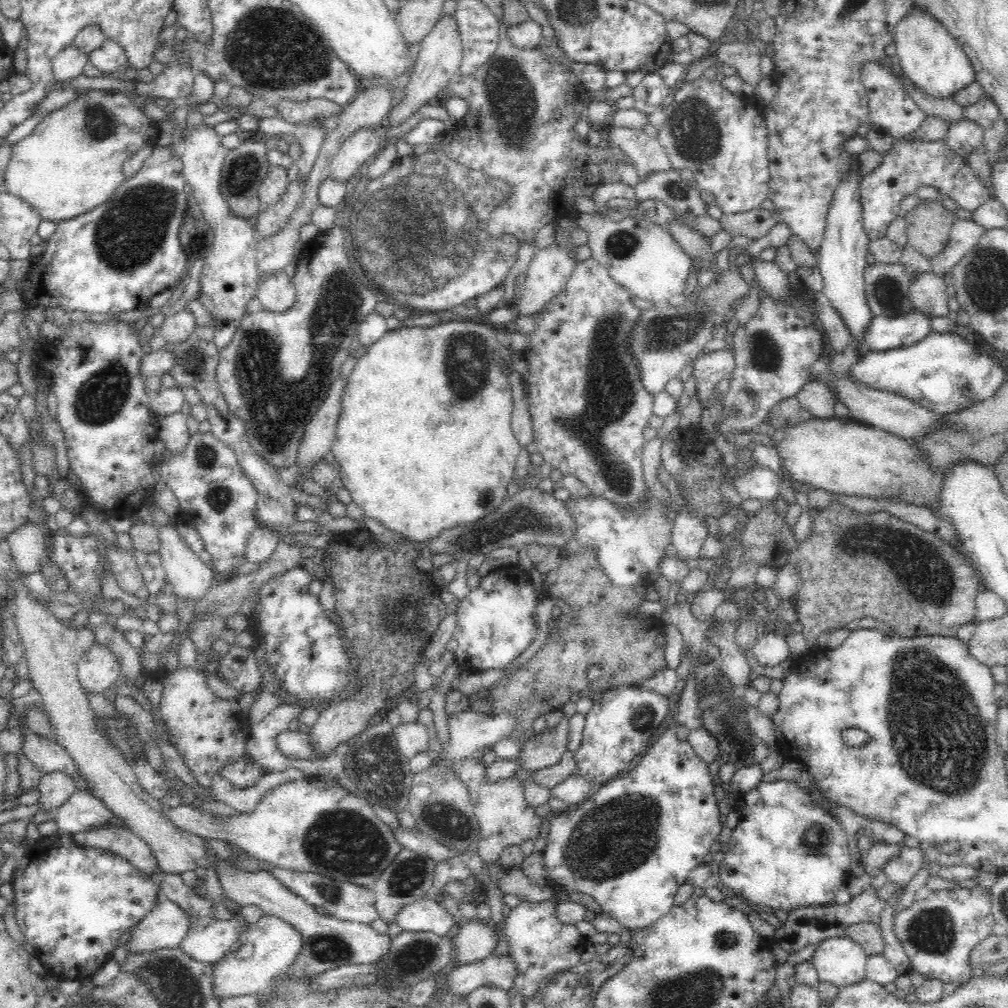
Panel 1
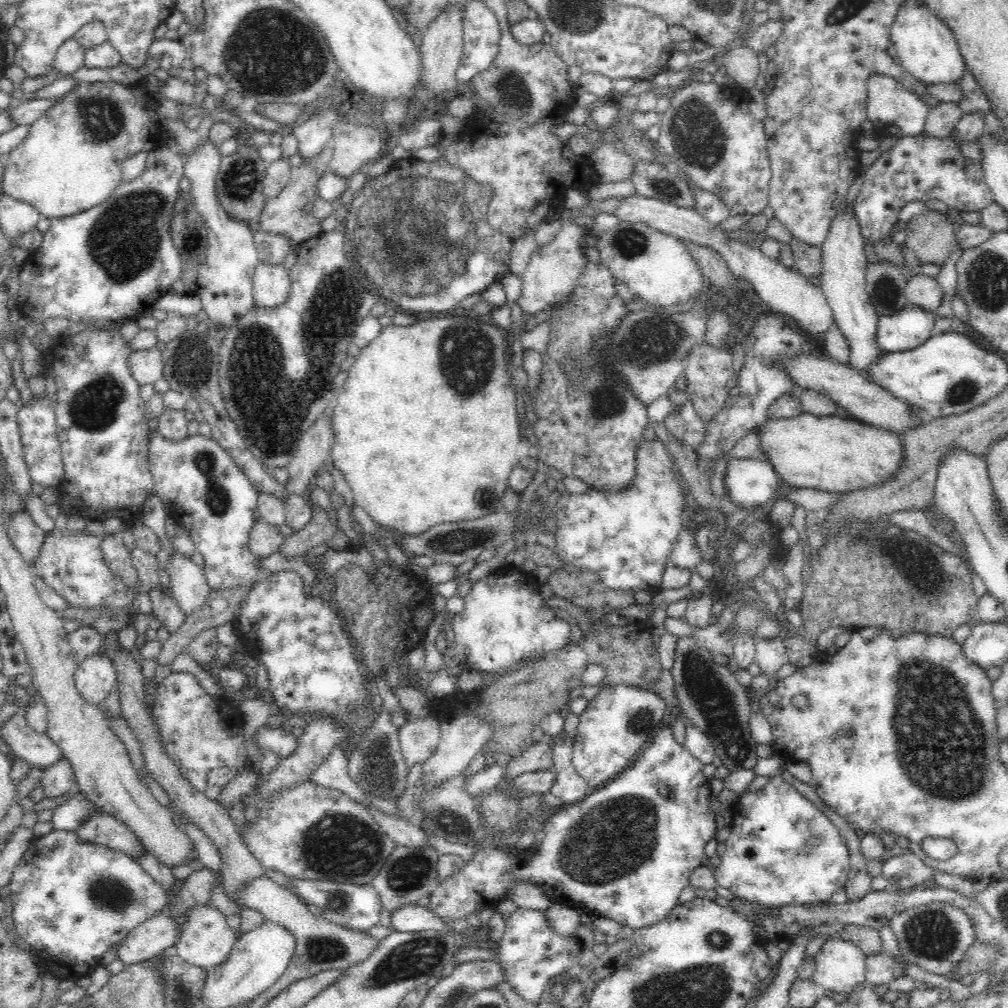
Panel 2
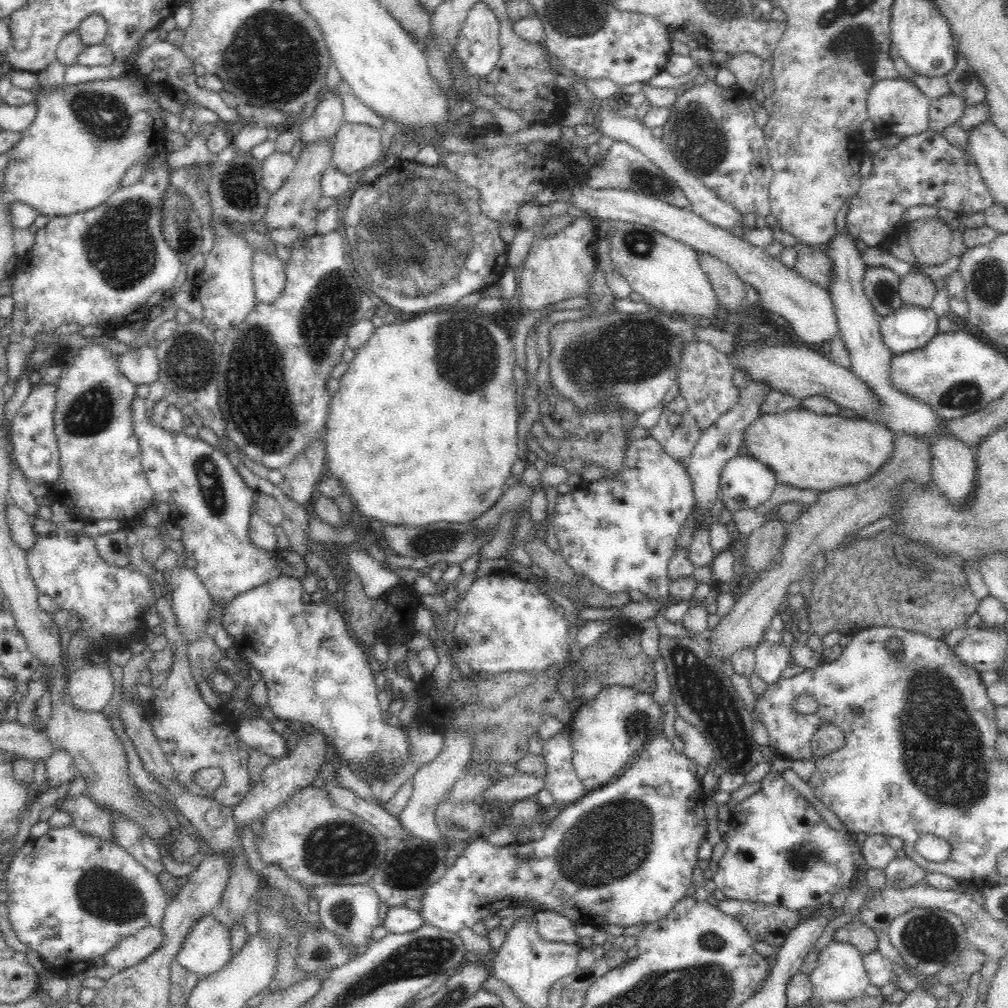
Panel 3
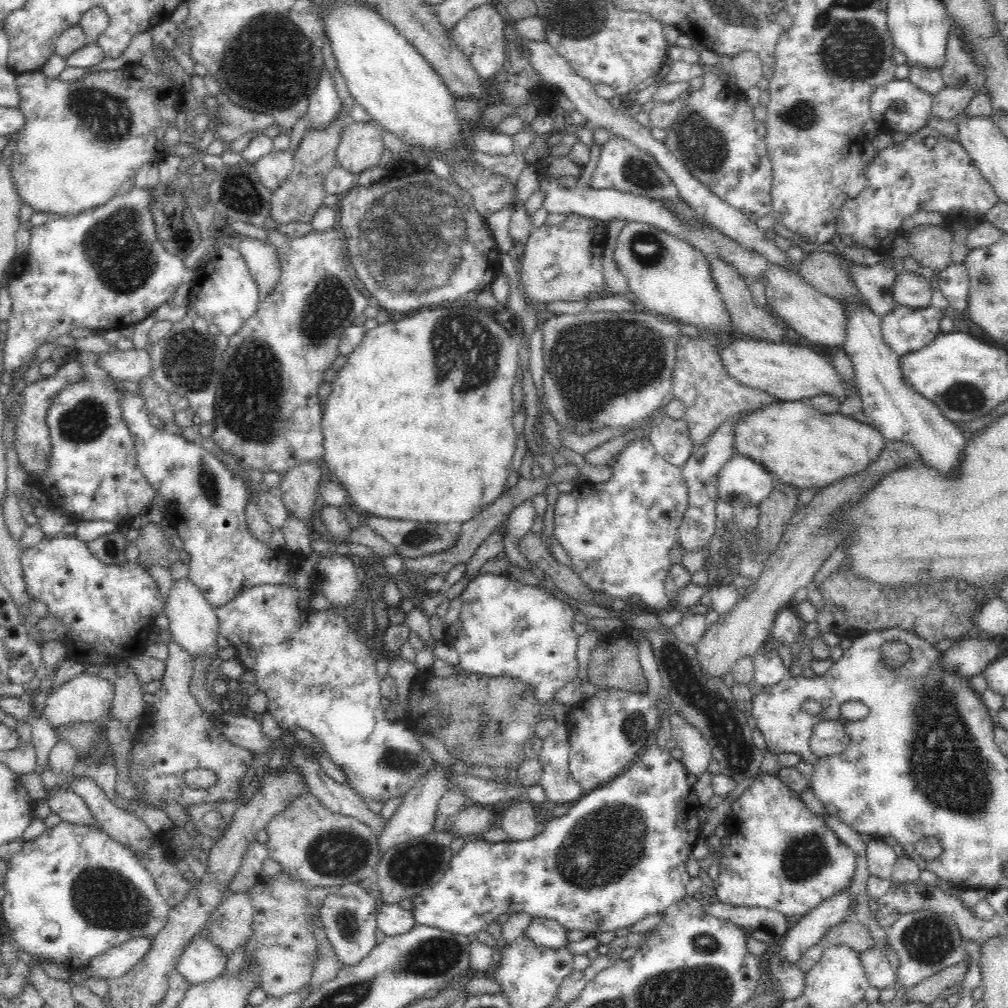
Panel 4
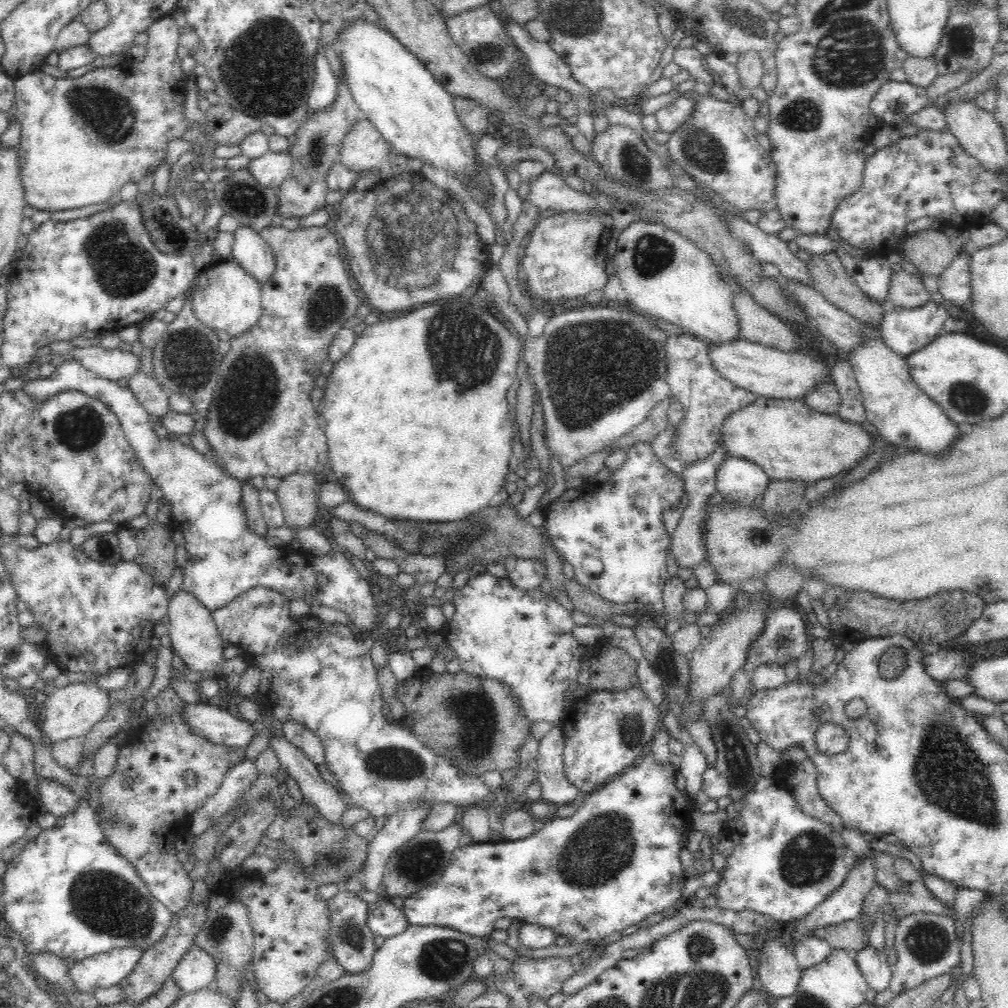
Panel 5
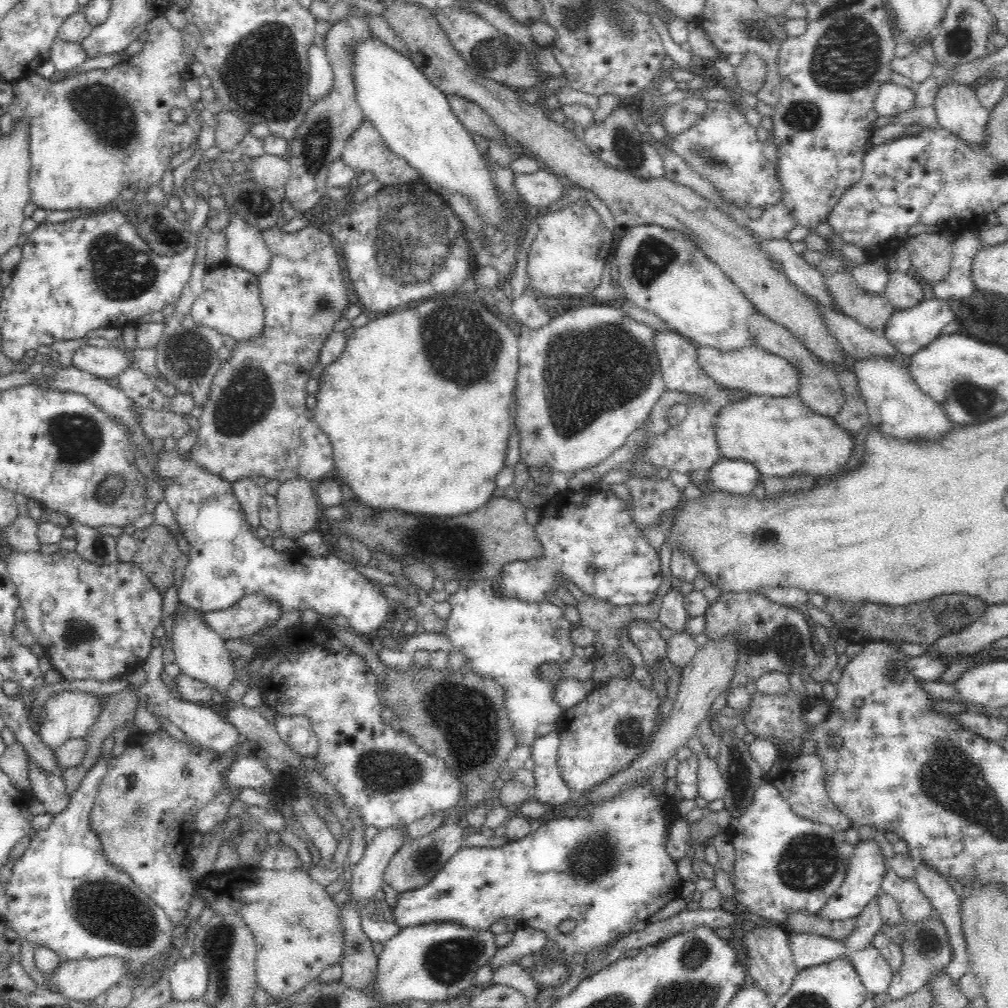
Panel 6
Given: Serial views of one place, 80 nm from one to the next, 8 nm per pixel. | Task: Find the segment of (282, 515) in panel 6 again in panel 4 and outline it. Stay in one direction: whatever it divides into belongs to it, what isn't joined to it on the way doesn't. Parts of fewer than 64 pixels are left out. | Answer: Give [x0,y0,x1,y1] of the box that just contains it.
[276,461,321,522]

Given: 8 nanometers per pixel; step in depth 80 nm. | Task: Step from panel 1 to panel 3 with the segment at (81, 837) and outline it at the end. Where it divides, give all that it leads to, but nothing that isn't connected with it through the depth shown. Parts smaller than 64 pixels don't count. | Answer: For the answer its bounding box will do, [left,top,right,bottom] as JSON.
[53,794,113,841]

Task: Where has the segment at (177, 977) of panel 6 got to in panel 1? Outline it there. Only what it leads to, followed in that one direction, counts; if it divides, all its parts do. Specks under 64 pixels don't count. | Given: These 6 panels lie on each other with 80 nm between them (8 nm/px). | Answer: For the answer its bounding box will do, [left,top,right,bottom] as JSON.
[154,865,247,965]

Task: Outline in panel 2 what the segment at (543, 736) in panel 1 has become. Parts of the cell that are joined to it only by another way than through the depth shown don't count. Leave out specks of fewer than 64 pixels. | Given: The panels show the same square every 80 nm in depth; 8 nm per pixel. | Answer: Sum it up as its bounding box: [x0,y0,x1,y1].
[504,737,552,780]

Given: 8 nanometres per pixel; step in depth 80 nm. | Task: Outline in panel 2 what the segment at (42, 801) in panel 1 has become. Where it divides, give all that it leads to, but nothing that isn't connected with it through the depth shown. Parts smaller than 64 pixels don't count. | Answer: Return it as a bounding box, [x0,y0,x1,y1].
[41,756,77,799]

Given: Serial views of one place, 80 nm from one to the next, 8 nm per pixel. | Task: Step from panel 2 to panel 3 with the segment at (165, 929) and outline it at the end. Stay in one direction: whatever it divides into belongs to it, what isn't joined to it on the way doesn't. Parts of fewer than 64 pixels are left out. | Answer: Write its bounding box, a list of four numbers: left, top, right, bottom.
[102,927,162,972]

